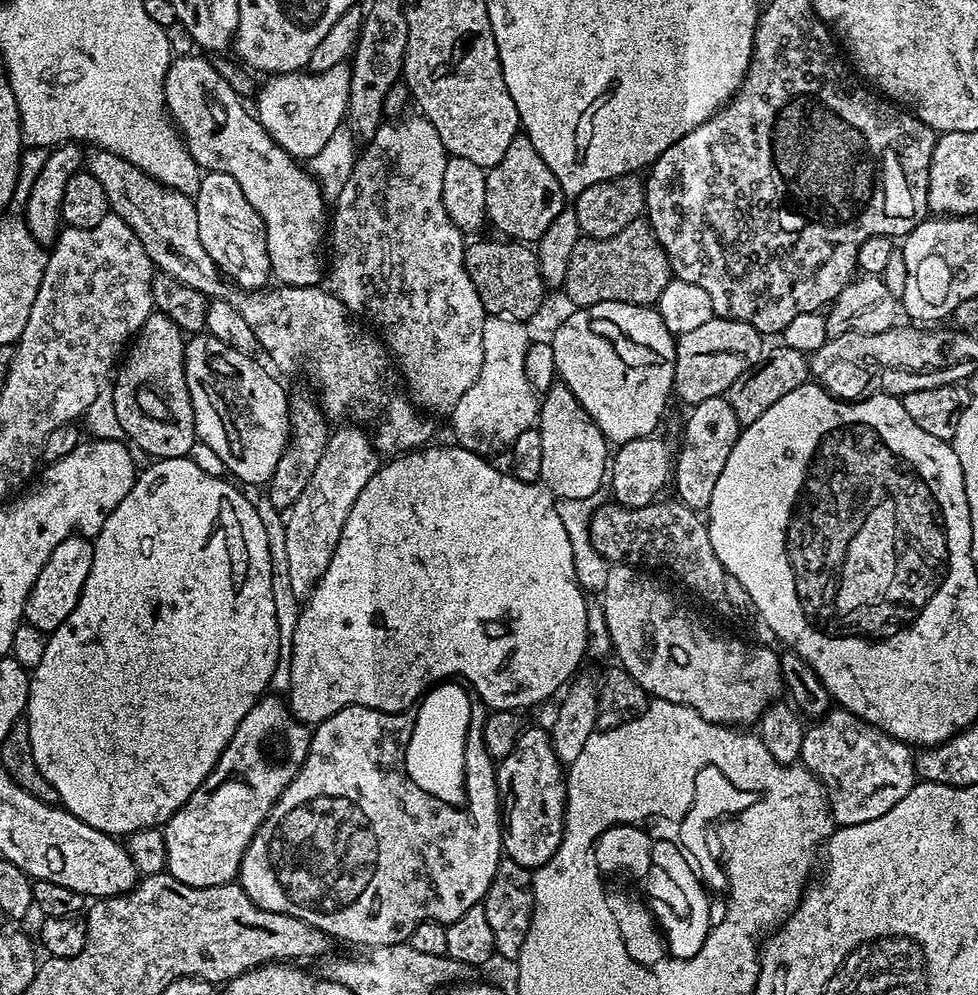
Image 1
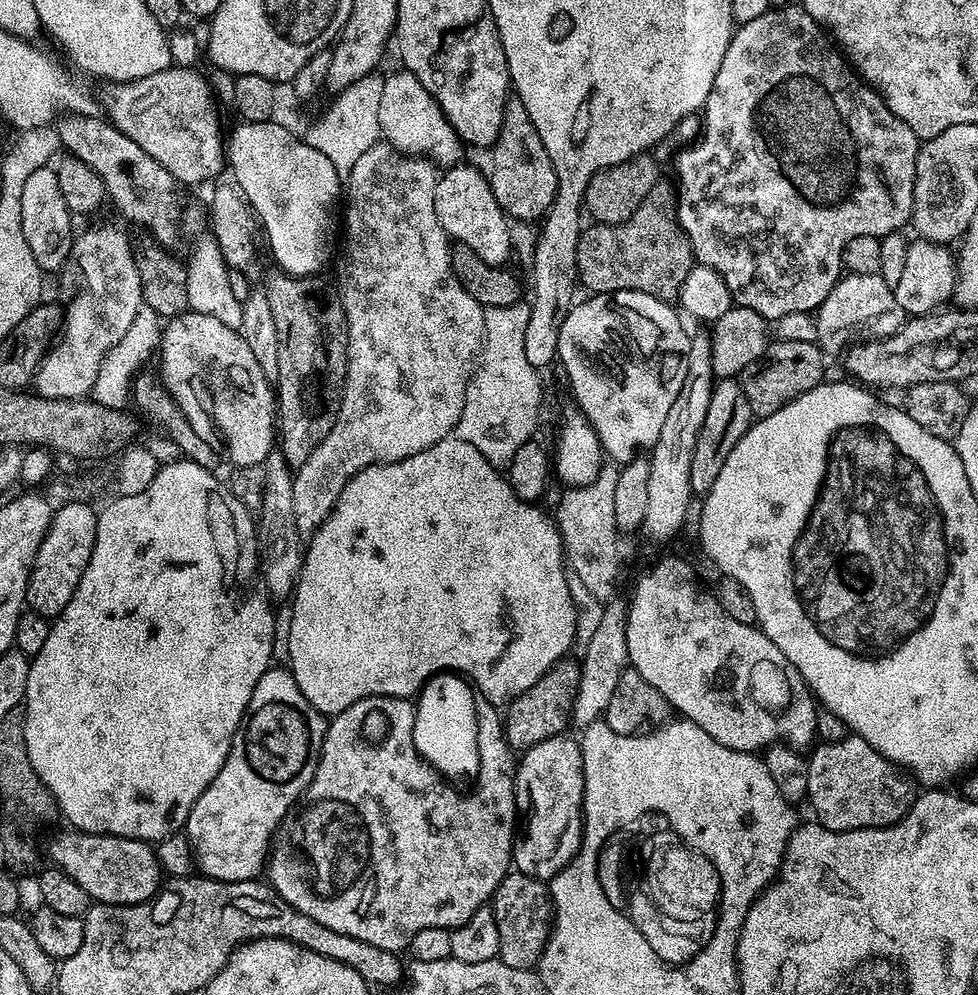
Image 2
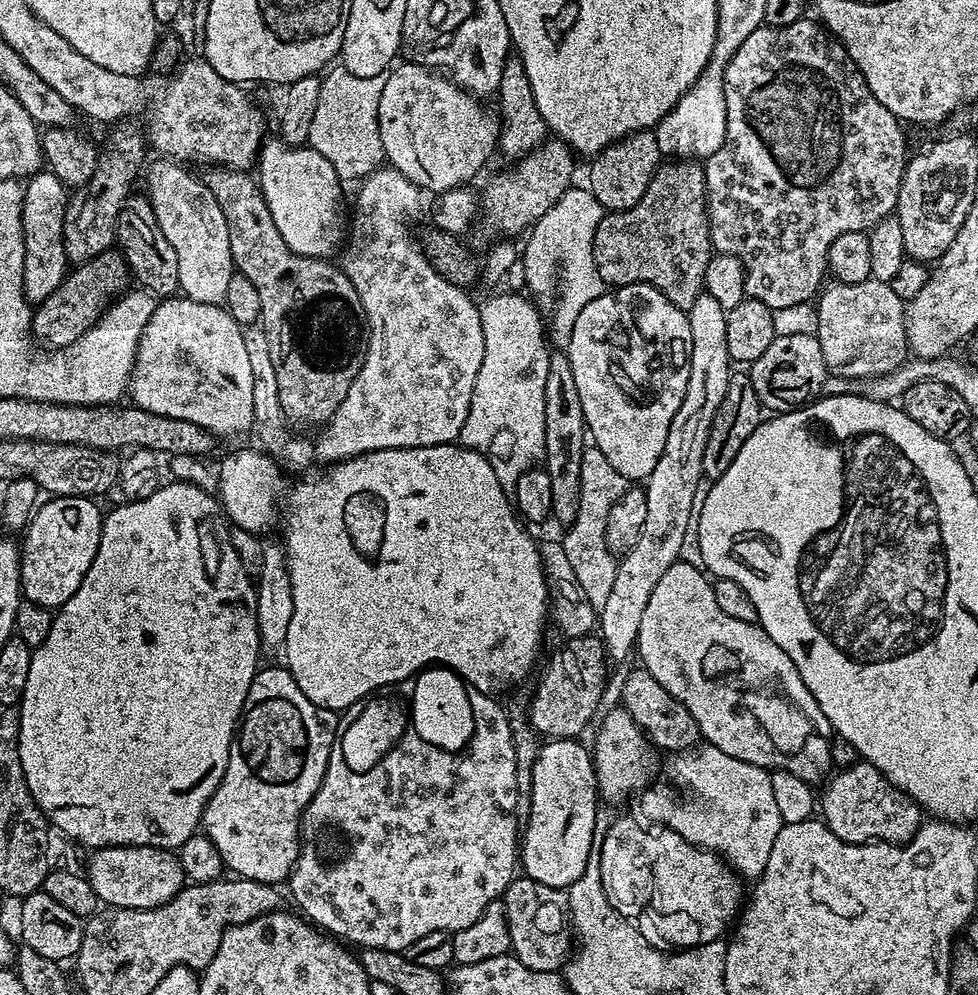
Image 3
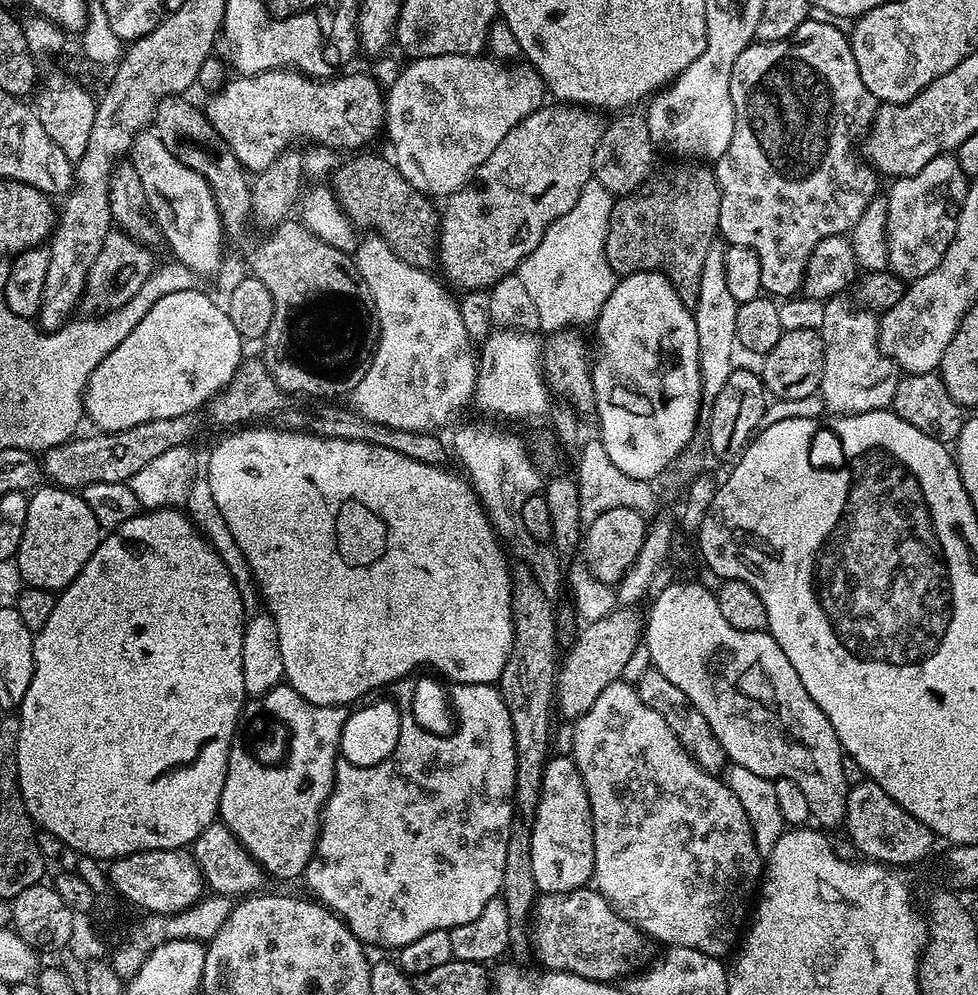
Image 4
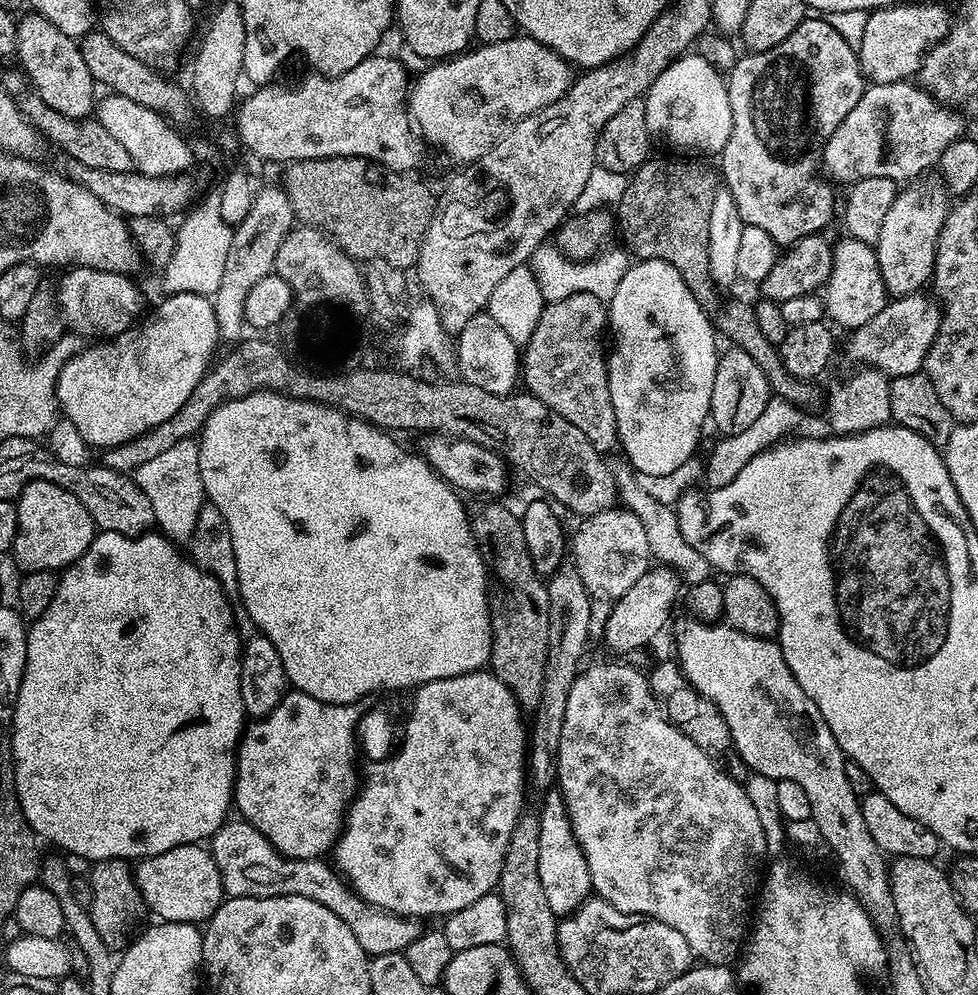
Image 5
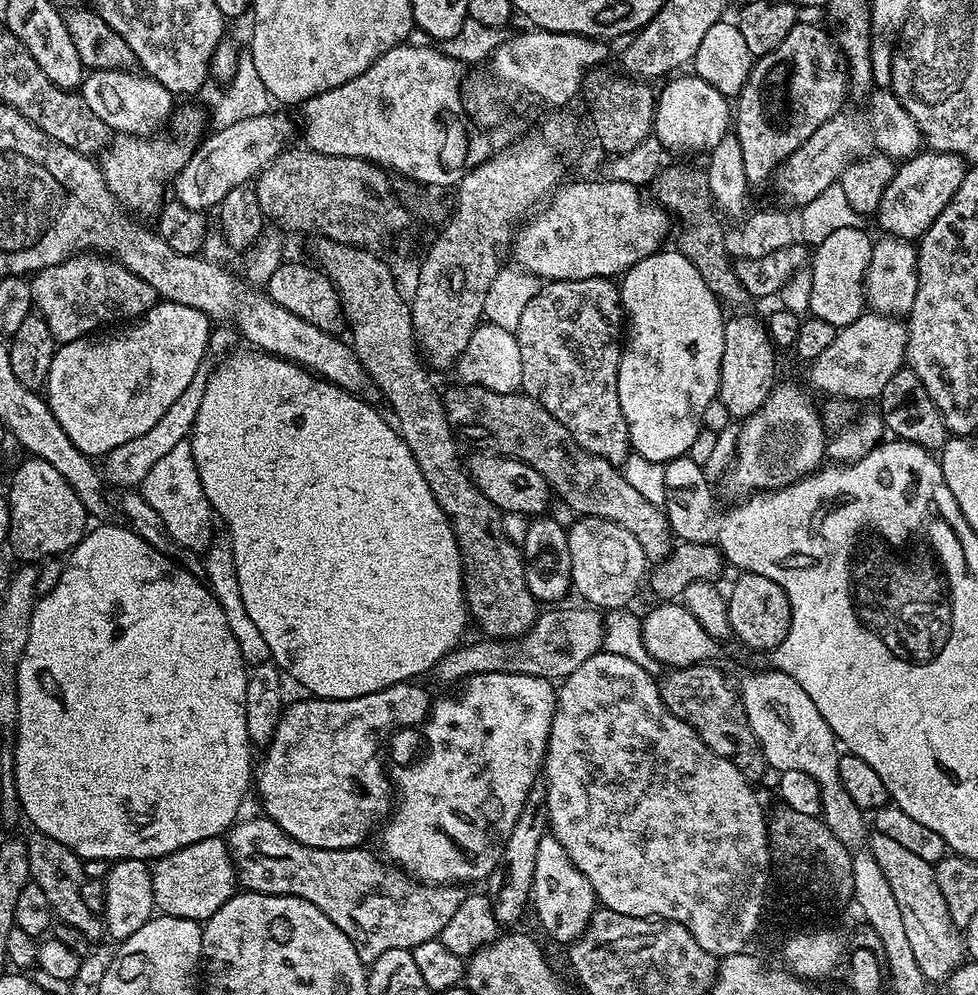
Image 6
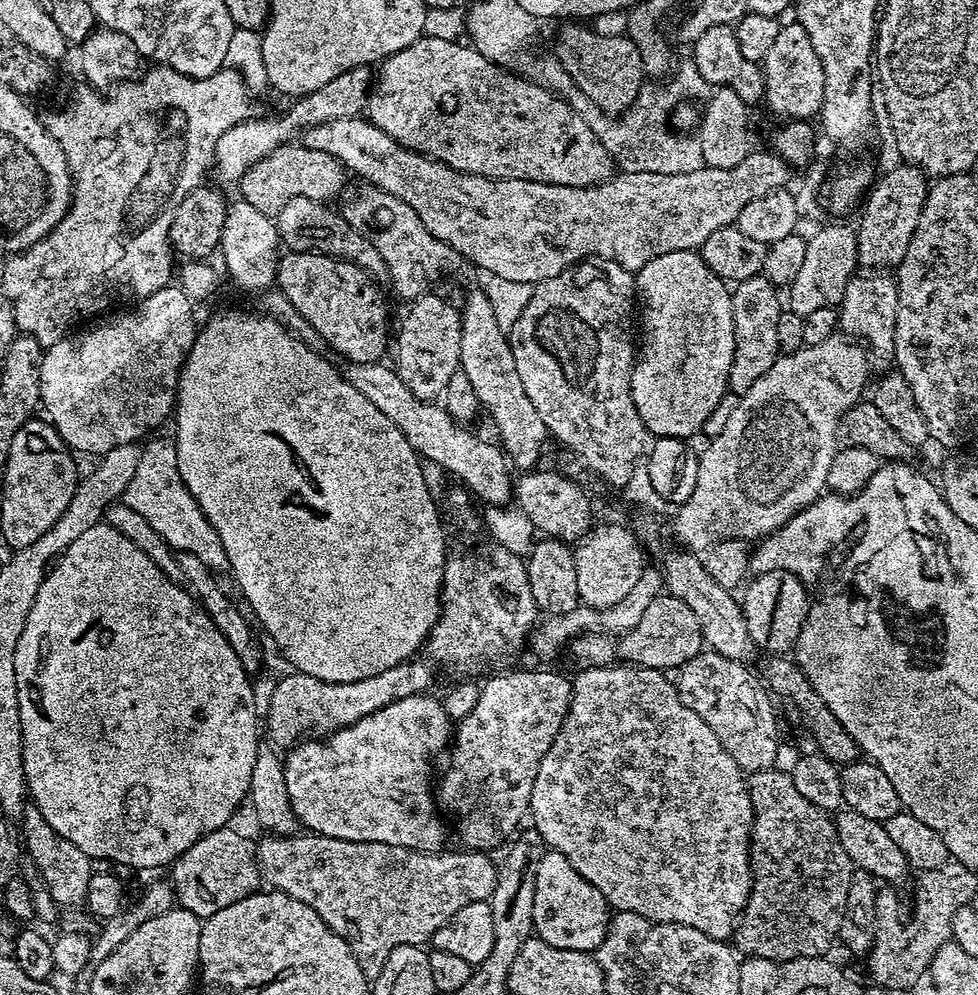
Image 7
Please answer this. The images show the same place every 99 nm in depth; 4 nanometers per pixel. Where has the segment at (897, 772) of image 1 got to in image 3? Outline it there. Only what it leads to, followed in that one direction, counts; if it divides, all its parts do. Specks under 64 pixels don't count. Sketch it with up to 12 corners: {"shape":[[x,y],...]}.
{"shape":[[872,764],[839,769],[818,808],[842,842],[902,845],[920,805]]}

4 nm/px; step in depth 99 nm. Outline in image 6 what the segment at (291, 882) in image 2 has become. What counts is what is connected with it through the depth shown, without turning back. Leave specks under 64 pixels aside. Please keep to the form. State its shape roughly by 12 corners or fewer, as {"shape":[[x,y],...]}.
{"shape":[[517,672],[437,699],[379,851],[487,881],[541,775],[558,688]]}

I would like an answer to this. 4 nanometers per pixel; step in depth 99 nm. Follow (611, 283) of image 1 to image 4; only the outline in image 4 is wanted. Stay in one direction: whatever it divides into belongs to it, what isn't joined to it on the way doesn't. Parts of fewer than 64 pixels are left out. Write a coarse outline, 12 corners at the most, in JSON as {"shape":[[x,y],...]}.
{"shape":[[700,162],[615,201],[617,277],[661,272],[696,302],[720,187]]}

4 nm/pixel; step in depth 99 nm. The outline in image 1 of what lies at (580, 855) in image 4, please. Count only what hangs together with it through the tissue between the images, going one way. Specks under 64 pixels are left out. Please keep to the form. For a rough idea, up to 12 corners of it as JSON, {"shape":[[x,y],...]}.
{"shape":[[547,727],[496,764],[502,852],[541,868],[564,833],[566,768]]}

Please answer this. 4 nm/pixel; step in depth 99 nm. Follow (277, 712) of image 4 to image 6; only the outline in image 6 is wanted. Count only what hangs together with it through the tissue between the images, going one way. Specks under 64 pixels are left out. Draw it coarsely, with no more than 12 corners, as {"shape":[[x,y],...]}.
{"shape":[[419,683],[289,703],[263,749],[263,815],[358,848],[388,819],[380,743],[423,725]]}

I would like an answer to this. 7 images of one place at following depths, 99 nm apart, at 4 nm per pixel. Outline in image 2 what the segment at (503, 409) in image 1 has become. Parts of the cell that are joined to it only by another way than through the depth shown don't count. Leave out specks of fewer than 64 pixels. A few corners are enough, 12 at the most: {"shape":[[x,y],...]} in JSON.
{"shape":[[531,307],[484,309],[455,439],[507,469],[540,420]]}

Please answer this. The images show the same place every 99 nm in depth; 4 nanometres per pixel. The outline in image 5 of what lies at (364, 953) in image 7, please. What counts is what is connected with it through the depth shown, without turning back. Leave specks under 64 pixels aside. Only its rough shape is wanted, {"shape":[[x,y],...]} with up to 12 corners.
{"shape":[[243,818],[210,838],[229,897],[301,896],[369,957],[403,952],[419,919],[367,904],[327,859],[283,856]]}

